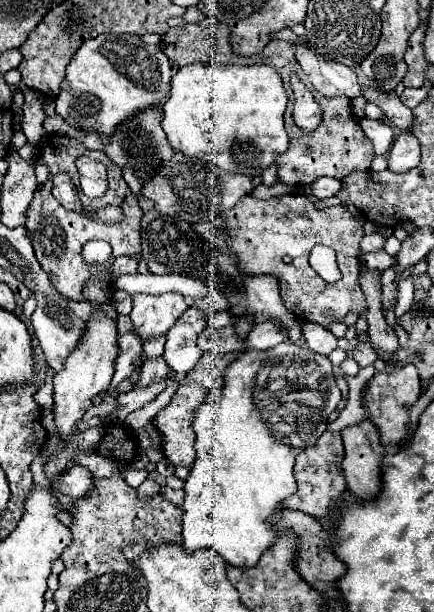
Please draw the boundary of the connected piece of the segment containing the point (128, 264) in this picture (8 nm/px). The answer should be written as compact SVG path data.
M118 257L112 263L112 279L110 279L110 283L122 273L136 273L136 267L138 267L138 261L134 257Z

